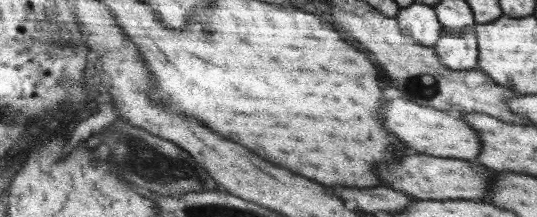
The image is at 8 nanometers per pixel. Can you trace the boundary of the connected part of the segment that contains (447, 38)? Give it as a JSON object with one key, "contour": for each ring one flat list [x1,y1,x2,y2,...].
{"contour":[[475,25,461,28,458,31,444,30,441,39,432,49,436,51,447,69,473,70,477,68,478,49]]}

